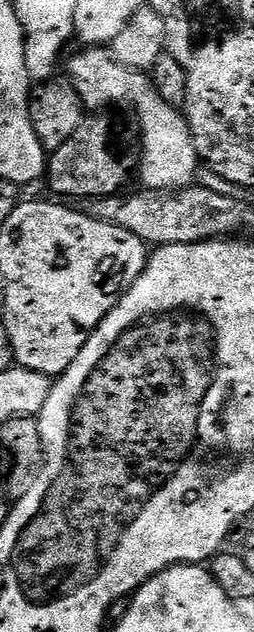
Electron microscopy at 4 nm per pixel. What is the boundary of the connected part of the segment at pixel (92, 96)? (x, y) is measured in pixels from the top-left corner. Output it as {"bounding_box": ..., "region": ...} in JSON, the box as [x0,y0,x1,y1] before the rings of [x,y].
{"bounding_box":[67,46,199,192],"region":[[[89,46],[69,60],[67,79],[73,83],[86,109],[105,110],[108,104],[130,108],[137,115],[139,132],[140,187],[155,192],[172,192],[175,188],[190,187],[199,176],[199,157],[189,123],[174,105],[163,102],[159,90],[144,72],[136,72],[119,63],[105,46]]]}

